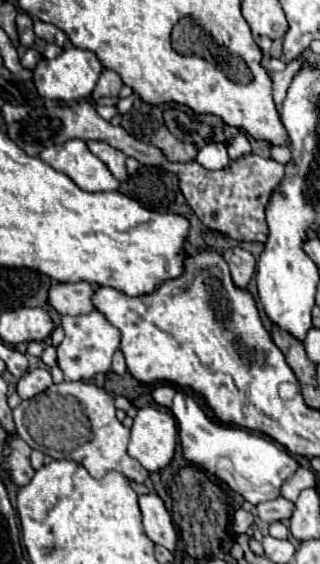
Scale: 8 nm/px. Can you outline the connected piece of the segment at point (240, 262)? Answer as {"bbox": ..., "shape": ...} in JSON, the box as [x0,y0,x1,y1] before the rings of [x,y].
{"bbox":[224,249,254,289],"shape":[[[228,249],[228,251],[224,251],[224,259],[230,267],[234,285],[238,289],[246,289],[248,281],[254,275],[254,257],[244,249]]]}

